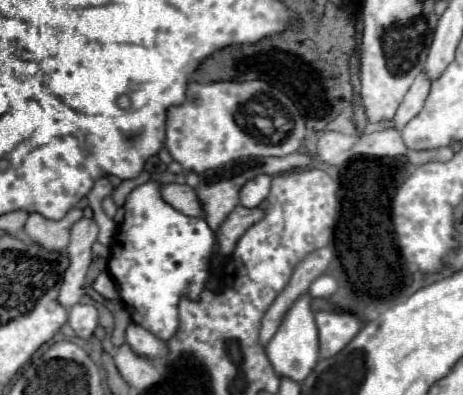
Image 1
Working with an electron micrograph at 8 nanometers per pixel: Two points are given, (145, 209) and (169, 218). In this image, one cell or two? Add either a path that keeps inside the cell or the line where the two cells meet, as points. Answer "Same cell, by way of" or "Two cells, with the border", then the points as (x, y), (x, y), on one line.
Same cell, by way of (155, 216)

